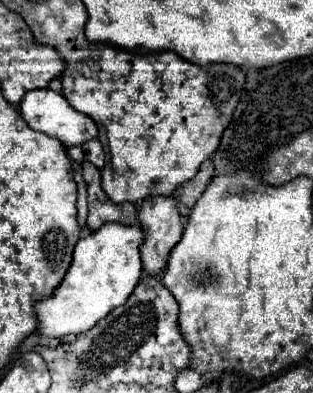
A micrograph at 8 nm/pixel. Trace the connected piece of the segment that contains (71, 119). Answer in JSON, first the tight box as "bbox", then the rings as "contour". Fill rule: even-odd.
{"bbox":[20,87,98,147],"contour":[[[48,87],[46,89],[28,91],[24,95],[22,103],[20,103],[20,113],[22,113],[22,117],[24,117],[24,121],[28,123],[30,129],[42,131],[42,133],[46,133],[50,137],[56,137],[58,141],[62,141],[64,147],[80,145],[80,143],[84,143],[88,139],[94,139],[98,135],[96,123],[88,115],[72,109],[68,105],[68,101],[64,99],[64,95],[60,95],[60,93],[56,93],[56,91],[48,89]]]}

